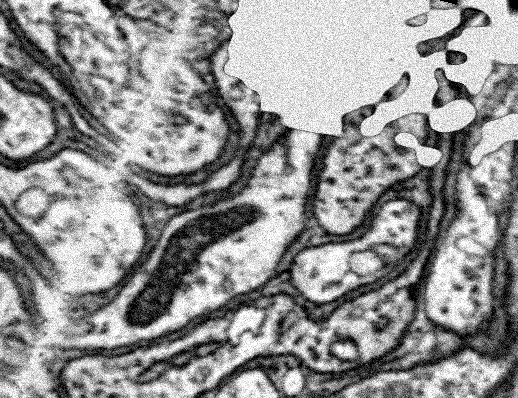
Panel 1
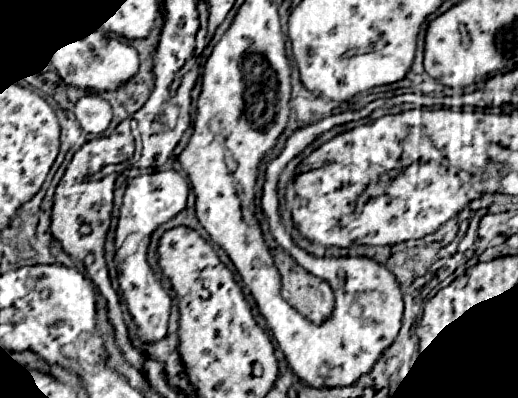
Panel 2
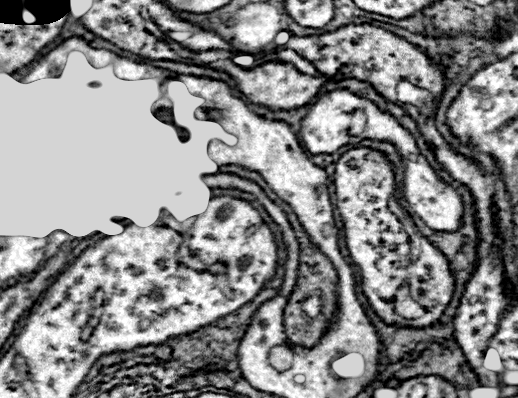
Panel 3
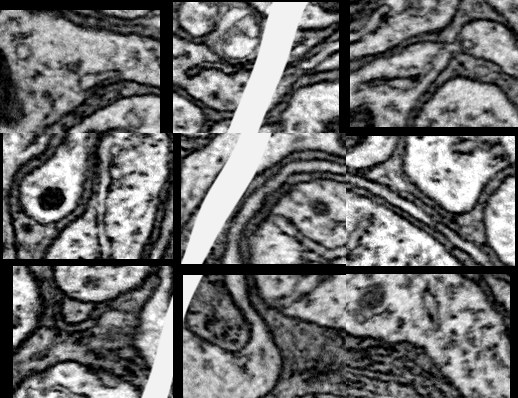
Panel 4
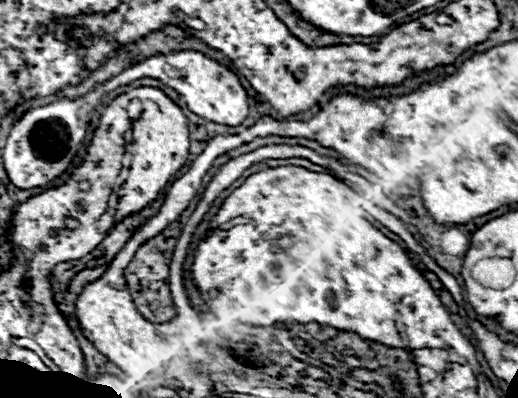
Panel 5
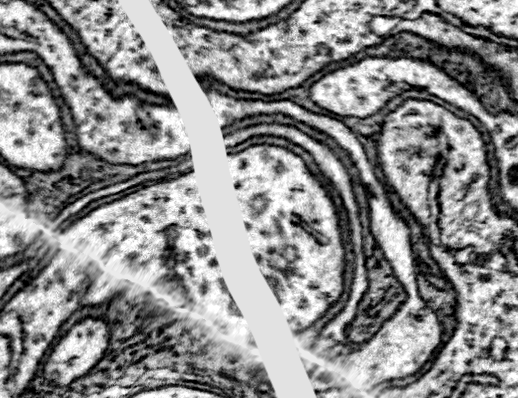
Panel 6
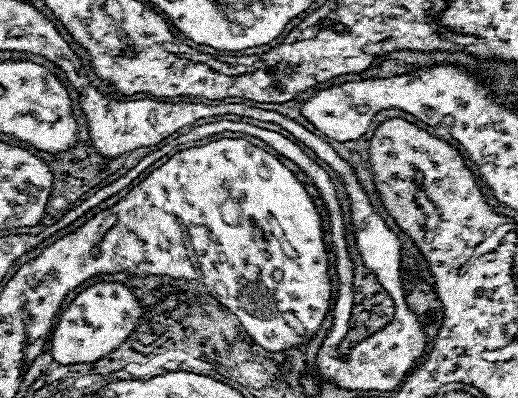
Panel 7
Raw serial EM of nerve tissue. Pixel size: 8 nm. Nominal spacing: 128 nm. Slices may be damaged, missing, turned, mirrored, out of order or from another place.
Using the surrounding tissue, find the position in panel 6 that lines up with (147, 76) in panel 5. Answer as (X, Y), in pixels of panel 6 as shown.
(425, 94)

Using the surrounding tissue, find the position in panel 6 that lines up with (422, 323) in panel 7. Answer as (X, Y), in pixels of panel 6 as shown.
(439, 309)

